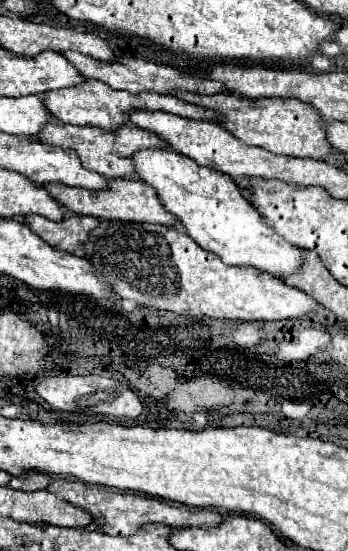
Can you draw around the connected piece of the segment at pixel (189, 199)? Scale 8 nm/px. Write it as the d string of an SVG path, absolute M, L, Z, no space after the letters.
M143 149L135 153L135 167L139 177L157 189L163 207L185 225L189 237L205 251L219 255L225 265L255 267L277 279L285 279L301 269L305 251L271 231L259 211L243 199L231 177L165 149Z

